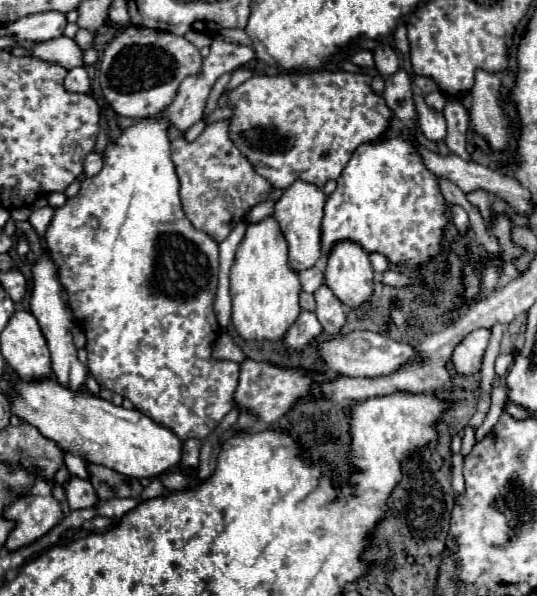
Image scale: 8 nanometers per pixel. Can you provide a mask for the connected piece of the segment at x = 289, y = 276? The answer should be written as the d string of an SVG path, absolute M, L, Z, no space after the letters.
M274 217L248 225L230 271L232 323L246 341L278 341L300 315L298 273L288 267L288 243Z

